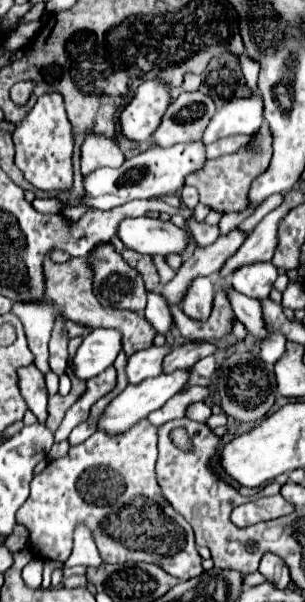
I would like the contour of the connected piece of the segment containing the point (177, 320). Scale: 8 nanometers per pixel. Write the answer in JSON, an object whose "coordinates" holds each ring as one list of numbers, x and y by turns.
{"coordinates":[[218,290,218,294,214,296,212,314,204,322,188,318,180,310,180,306,170,306,170,308,172,308,172,318,174,318,174,330,186,340,206,342,206,340,218,340,218,338,230,334,234,314,232,314,230,302,222,290]]}

